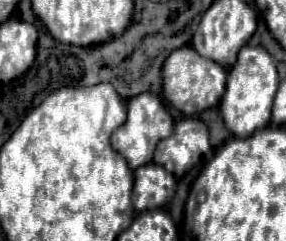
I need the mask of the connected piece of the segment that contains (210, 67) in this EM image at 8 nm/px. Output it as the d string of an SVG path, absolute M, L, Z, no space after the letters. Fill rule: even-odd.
M182 46L172 50L162 66L164 80L164 98L182 114L196 116L206 108L212 108L220 102L226 90L226 70L208 58L202 58L192 46Z

